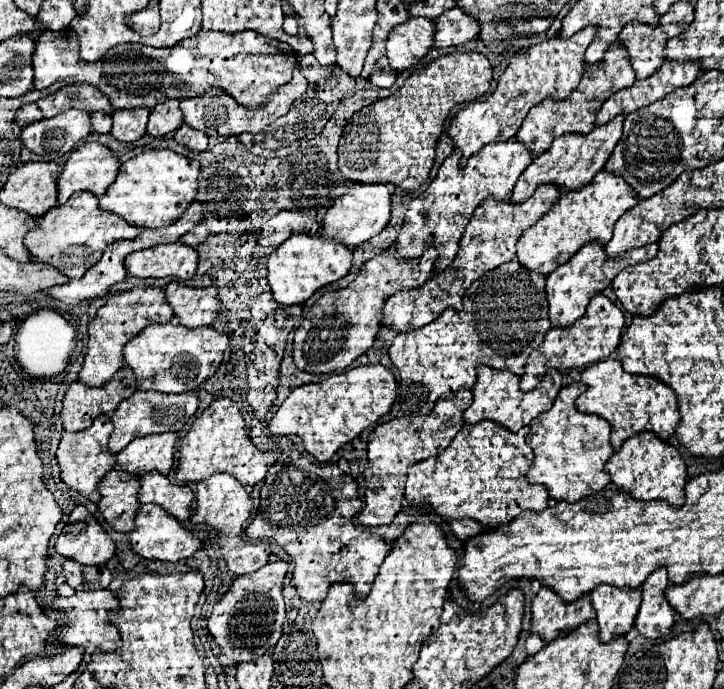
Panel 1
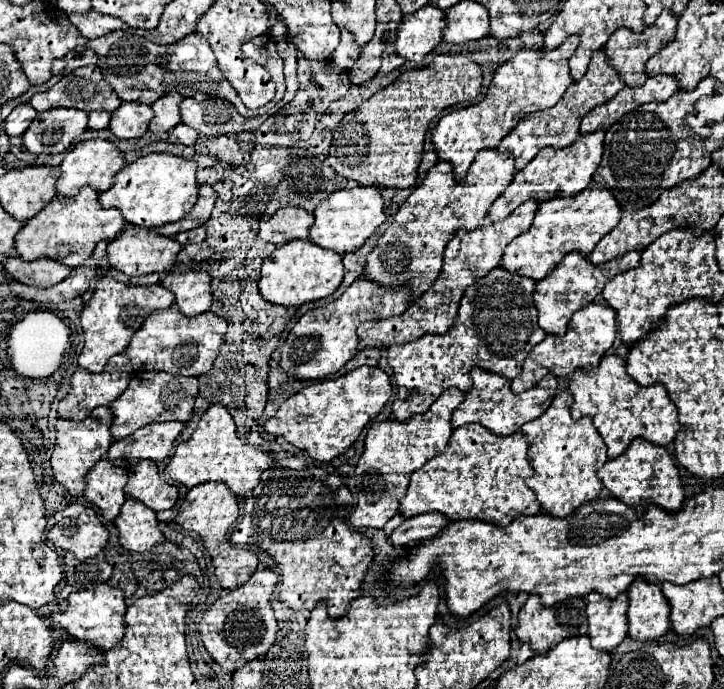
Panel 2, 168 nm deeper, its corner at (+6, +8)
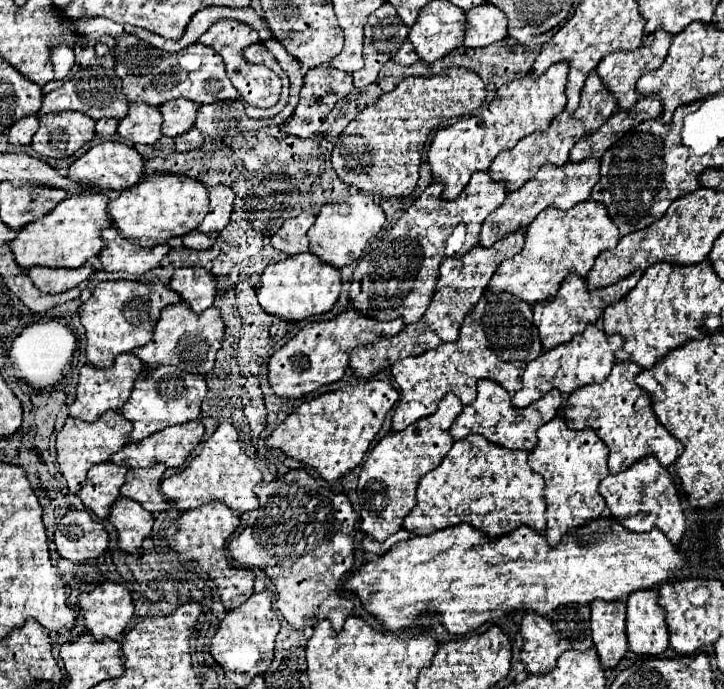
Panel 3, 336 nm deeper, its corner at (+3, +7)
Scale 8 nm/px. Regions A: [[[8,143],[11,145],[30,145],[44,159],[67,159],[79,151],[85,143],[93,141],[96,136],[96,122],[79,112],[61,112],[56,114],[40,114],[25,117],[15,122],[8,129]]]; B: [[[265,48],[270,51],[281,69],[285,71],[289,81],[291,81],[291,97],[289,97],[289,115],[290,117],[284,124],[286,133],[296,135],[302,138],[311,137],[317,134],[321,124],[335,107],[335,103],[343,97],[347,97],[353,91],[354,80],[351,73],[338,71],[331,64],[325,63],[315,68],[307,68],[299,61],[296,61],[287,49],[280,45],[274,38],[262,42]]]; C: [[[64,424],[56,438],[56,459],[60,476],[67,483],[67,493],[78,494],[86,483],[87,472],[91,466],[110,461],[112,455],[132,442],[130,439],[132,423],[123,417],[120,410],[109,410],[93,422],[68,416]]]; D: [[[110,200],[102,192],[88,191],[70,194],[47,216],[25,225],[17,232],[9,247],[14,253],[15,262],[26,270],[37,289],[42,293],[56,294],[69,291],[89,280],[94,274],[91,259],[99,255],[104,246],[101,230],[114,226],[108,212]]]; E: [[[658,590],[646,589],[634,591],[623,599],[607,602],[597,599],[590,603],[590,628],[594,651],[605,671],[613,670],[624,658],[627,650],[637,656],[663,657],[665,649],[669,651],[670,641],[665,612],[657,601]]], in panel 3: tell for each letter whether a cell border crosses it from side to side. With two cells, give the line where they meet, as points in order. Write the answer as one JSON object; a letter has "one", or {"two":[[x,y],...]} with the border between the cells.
{"A":{"two":[[38,116],[37,128],[32,136],[31,143]]},"B":{"two":[[308,68],[305,71],[300,88],[299,100],[290,117]]},"C":"one","D":{"two":[[88,262],[76,267],[33,266],[26,270]]},"E":{"two":[[624,600],[625,634],[629,648]]}}

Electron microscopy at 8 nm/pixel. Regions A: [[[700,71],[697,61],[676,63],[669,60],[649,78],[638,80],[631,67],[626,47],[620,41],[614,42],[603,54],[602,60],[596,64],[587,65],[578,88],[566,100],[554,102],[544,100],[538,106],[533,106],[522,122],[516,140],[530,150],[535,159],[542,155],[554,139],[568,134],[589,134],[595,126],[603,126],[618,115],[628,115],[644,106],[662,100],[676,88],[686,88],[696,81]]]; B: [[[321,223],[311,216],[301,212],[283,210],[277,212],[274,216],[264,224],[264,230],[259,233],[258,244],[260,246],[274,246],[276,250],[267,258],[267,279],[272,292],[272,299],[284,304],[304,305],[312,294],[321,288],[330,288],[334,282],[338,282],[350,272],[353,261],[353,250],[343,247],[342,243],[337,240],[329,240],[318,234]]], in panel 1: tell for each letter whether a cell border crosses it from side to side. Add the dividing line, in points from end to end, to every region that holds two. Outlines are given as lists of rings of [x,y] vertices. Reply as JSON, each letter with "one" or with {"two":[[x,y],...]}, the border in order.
{"A":{"two":[[636,79],[628,87],[616,91],[599,108],[595,115],[595,125]]},"B":{"two":[[317,233],[294,233],[276,248]]}}

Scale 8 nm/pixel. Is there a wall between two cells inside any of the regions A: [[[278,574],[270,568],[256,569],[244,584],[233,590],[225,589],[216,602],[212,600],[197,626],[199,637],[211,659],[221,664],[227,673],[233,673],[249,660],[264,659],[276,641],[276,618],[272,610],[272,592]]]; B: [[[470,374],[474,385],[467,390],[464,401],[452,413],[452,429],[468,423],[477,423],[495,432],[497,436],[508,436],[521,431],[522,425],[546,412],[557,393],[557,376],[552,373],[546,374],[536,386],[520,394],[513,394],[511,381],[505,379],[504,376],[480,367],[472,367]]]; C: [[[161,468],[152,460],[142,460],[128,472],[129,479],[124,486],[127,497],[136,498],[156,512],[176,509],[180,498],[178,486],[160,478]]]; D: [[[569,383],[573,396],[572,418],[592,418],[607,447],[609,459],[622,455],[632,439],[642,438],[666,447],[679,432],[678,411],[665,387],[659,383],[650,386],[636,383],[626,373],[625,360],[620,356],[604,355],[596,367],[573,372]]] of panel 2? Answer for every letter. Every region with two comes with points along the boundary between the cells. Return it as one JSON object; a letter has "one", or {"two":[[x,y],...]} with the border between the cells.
{"A":"one","B":"one","C":"one","D":"one"}

